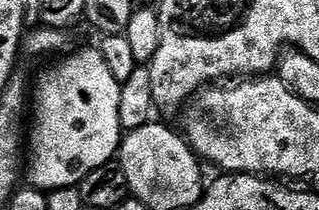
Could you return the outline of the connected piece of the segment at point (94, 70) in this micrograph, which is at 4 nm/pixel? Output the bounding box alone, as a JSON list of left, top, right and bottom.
[27,49,123,193]

